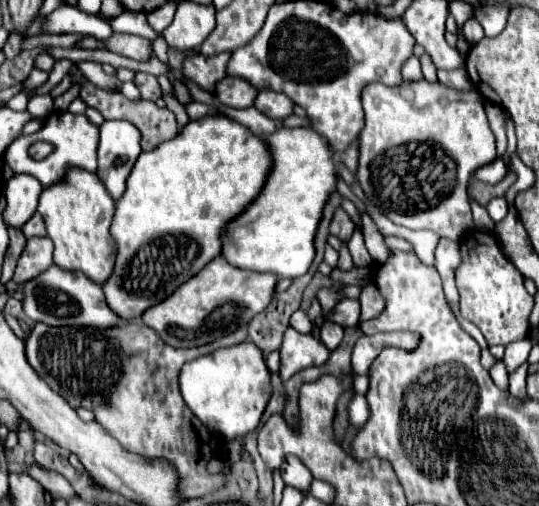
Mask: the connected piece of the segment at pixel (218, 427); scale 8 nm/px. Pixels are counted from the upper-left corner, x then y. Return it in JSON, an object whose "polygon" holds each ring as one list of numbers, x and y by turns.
{"polygon":[[242,341,232,347,218,349,210,355,204,355,200,359,186,363,180,373,180,391,186,405,210,431,222,435,226,441,232,441,236,437,244,437,248,431,256,429,260,424,270,395,272,395,272,375,270,375,270,369,266,367,264,353,252,341]]}

